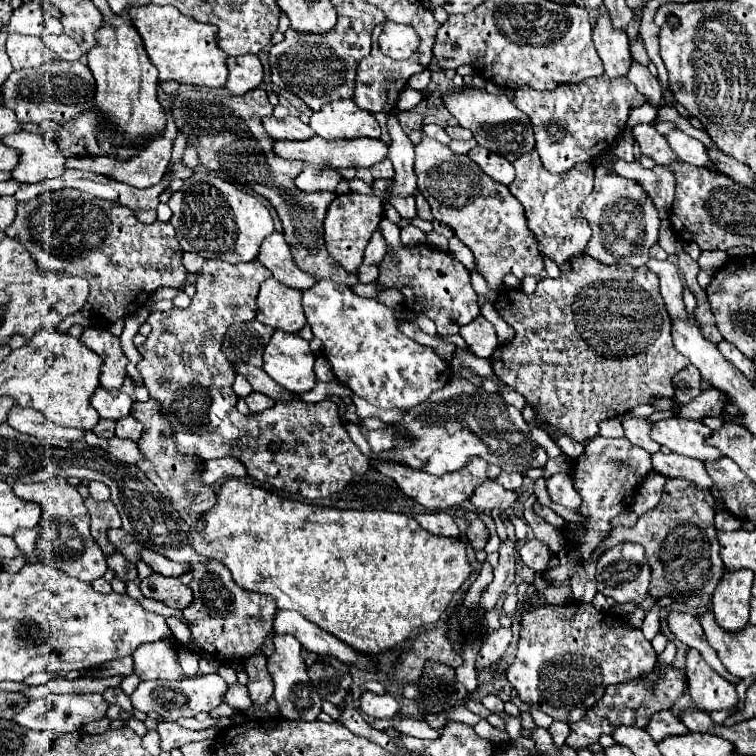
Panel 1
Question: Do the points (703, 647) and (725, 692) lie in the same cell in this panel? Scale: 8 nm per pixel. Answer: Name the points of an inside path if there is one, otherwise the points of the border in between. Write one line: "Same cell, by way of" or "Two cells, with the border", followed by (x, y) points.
Two cells, with the border (690, 648), (699, 651), (703, 659), (719, 675), (735, 684)

